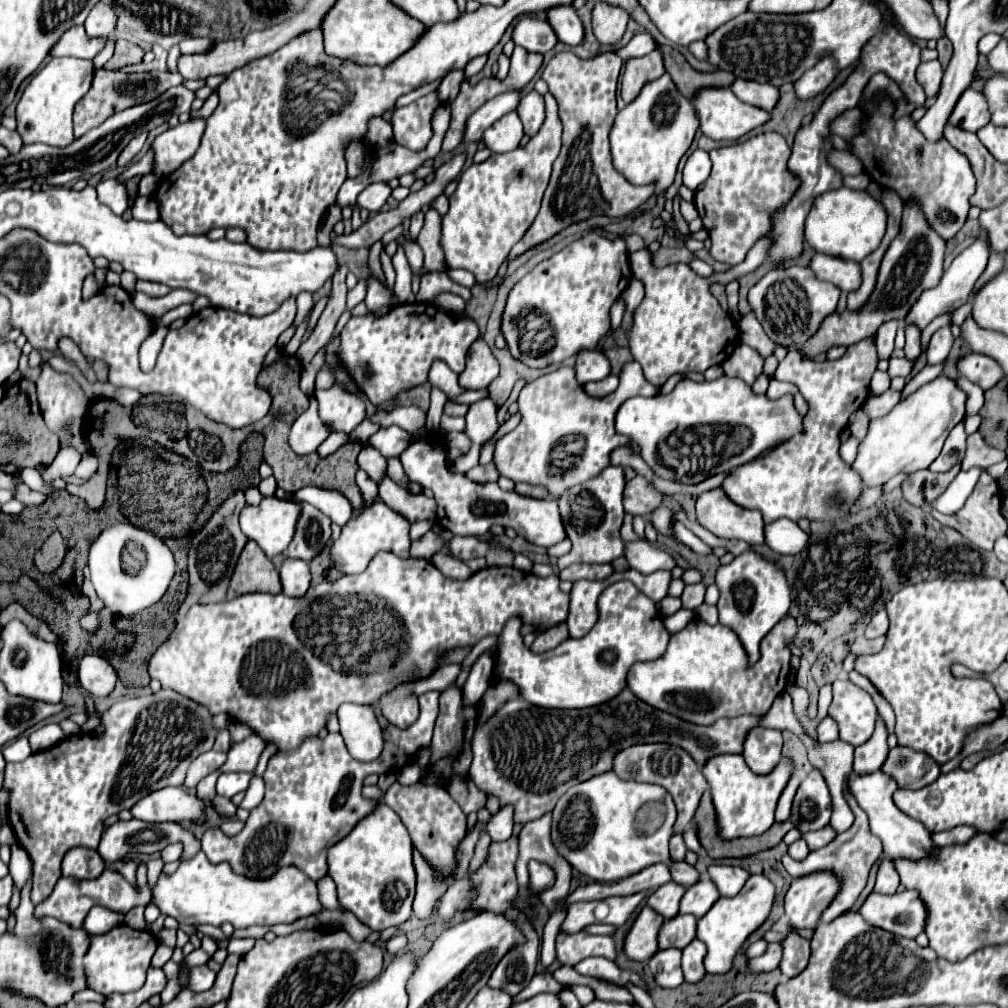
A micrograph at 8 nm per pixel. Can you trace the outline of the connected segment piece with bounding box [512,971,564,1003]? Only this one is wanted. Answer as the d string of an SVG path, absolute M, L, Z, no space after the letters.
M542 971L542 973L536 973L534 979L528 983L528 987L524 987L518 995L514 995L512 1001L514 1001L514 1003L526 1001L526 999L530 999L530 997L534 997L534 995L538 995L538 993L558 993L562 987L564 987L564 985L556 983L550 971Z

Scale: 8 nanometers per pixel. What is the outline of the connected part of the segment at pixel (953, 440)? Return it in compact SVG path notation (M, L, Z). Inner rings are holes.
M958 423L950 431L950 435L948 435L948 439L944 443L944 449L938 455L938 459L930 465L930 471L944 473L944 471L950 471L954 465L960 465L964 455L966 455L966 439L968 439L968 435L964 431L964 423Z

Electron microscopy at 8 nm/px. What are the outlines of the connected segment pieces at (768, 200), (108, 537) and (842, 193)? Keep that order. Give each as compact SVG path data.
M764 133L738 145L710 151L712 173L696 189L694 203L710 235L710 255L728 265L744 261L750 247L770 231L770 215L782 207L796 191L798 179L790 175L786 163L790 147L778 133Z
M130 523L112 525L100 533L90 547L88 567L98 597L118 617L132 617L158 603L176 571L176 563L168 545L152 533L136 529Z
M848 187L826 191L814 199L812 211L806 219L806 243L814 247L818 253L834 255L842 259L862 261L870 251L876 251L878 243L882 243L882 237L886 233L886 209L884 205L874 199L866 191L854 191Z

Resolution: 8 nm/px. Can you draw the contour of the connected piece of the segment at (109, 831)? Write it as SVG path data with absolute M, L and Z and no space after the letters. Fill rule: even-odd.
M132 819L132 821L118 821L110 827L104 829L102 833L102 841L100 841L100 847L98 847L98 853L102 855L102 859L106 863L114 863L114 861L122 861L128 853L158 853L162 851L166 845L170 843L184 843L184 853L182 853L182 861L184 859L190 859L192 855L196 855L200 851L200 843L194 839L194 835L184 829L182 825L176 825L176 823L144 823L144 821L138 821L138 819Z

